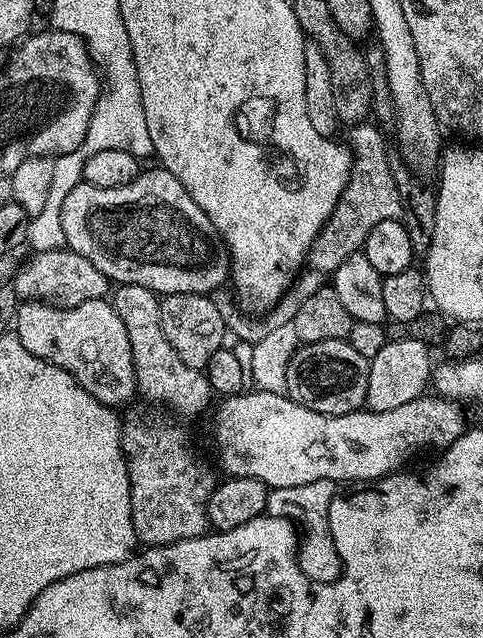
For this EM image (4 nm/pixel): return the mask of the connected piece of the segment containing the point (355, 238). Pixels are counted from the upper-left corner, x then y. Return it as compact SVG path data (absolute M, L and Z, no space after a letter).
M365 120L347 127L348 139L346 145L352 152L352 171L346 180L346 186L342 188L342 194L336 207L326 221L324 226L318 232L316 239L312 241L311 248L308 249L307 265L313 266L316 270L321 270L325 276L335 274L338 264L346 260L346 256L357 253L363 247L366 236L370 236L370 228L374 224L382 224L382 220L387 218L399 219L404 213L396 181L392 175L392 162L388 158L388 146L384 143L384 136L376 126L371 126L371 121Z

